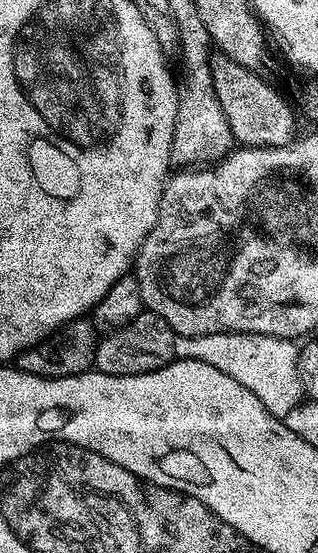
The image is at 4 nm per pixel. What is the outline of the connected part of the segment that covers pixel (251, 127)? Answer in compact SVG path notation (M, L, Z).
M218 52L210 55L213 88L229 120L231 137L240 147L244 146L284 146L296 137L295 114L291 106L262 78L262 73L237 64L237 60Z

